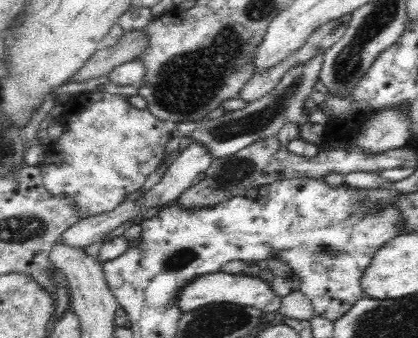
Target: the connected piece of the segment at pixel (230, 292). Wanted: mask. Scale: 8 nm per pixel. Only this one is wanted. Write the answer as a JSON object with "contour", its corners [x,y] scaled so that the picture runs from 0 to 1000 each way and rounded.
{"contour":[[[512,802],[462,822],[426,861],[426,882],[416,888],[423,914],[435,926],[457,926],[476,908],[510,899],[545,899],[574,905],[605,905],[629,926],[653,926],[670,914],[670,882],[648,861],[646,840],[615,820],[543,811],[531,802]]]}

